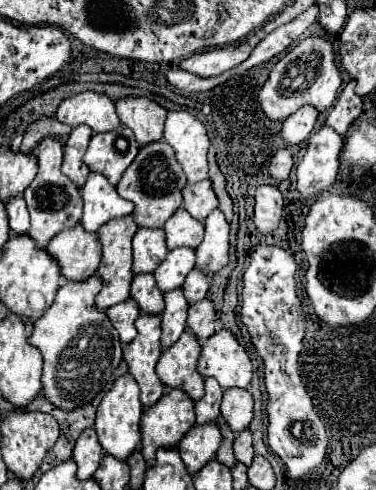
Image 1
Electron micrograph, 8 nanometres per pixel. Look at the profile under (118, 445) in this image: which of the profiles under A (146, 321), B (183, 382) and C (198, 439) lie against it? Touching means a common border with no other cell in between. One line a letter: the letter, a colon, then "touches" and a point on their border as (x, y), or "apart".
A: touches (139, 387)
B: apart
C: apart

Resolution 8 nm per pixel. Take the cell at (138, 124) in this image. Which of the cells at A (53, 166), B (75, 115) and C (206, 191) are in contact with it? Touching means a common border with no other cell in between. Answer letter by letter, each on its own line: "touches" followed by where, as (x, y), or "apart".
A: apart
B: touches (117, 114)
C: apart

